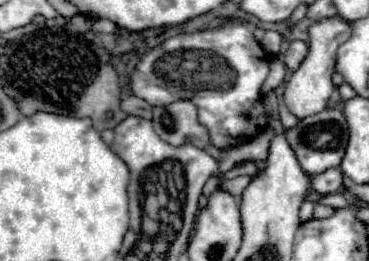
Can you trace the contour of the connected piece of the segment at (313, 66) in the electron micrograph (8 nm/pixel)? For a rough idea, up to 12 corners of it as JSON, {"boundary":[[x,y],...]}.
{"boundary":[[340,17],[316,21],[310,51],[284,87],[292,115],[306,119],[334,93],[332,57],[350,39]]}

